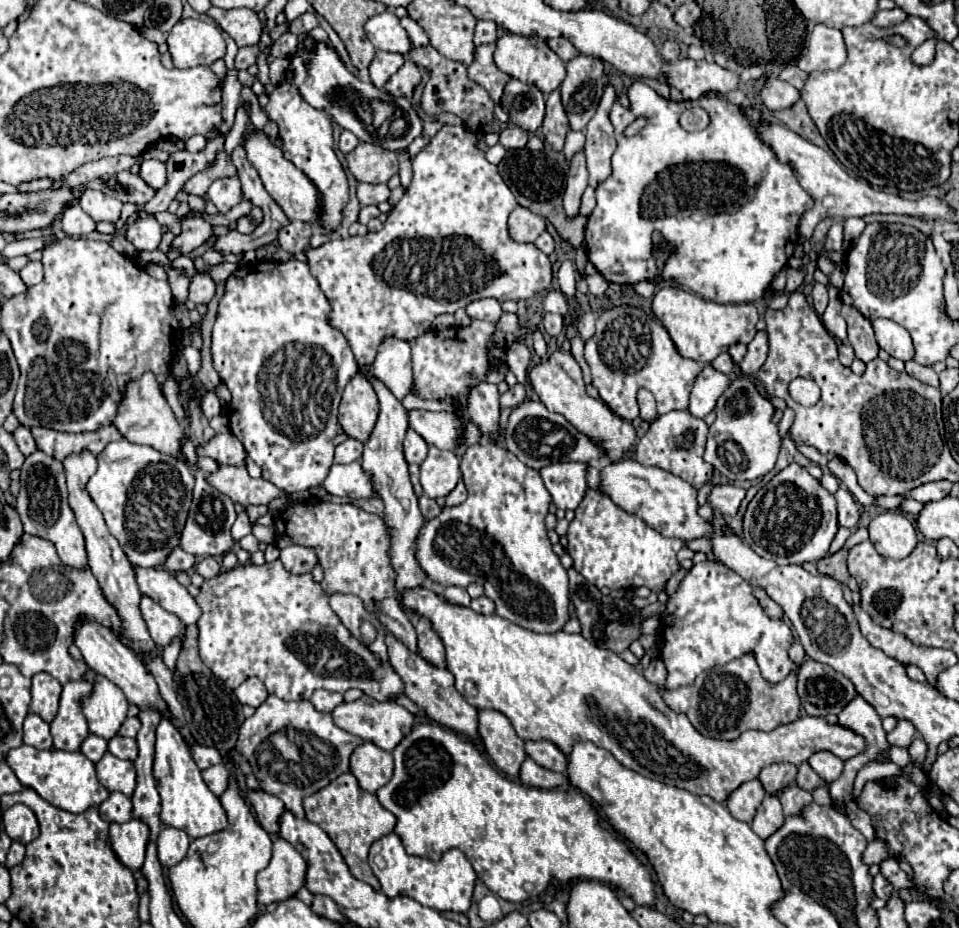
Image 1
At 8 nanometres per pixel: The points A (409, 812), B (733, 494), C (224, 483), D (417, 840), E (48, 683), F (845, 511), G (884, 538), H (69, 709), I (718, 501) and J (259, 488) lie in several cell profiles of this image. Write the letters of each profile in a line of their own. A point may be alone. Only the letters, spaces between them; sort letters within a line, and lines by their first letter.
A D
B I
C J
E
F
G
H

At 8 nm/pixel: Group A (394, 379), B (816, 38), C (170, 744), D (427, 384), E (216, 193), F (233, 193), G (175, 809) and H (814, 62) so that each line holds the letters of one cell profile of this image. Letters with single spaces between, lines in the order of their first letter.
A
B H
C G
D
E F

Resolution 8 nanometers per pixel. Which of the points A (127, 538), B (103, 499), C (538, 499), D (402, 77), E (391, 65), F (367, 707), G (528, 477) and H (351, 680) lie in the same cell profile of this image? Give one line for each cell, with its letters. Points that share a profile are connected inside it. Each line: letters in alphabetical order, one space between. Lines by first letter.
A B
C G
D
E
F
H

